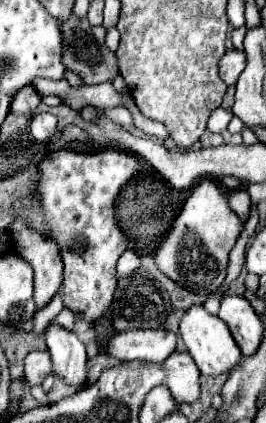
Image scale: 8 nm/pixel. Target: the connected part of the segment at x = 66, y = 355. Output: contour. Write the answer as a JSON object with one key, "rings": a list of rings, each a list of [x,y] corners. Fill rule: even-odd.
{"rings":[[[56,322],[46,328],[46,344],[52,356],[54,374],[64,378],[70,386],[80,386],[86,382],[86,350],[78,336]]]}

